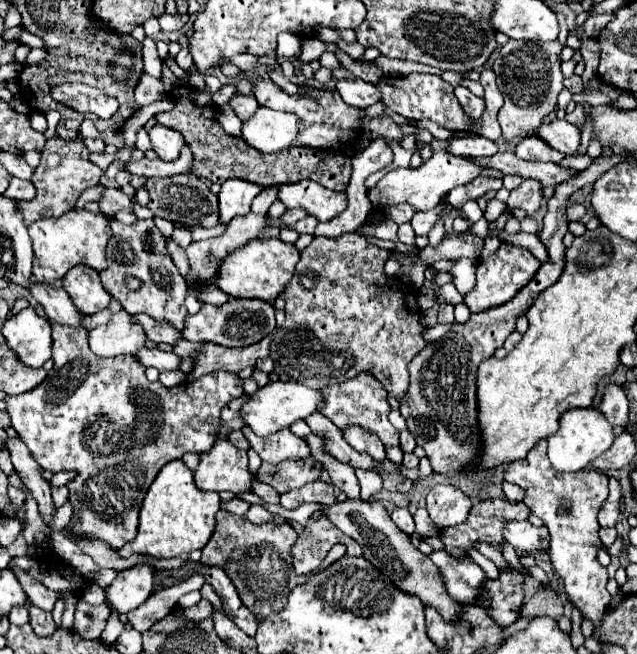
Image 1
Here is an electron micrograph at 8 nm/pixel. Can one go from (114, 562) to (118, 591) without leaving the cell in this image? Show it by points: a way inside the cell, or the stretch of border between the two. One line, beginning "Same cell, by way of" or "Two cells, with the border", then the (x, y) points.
Two cells, with the border (119, 572), (124, 571), (124, 569), (129, 569), (130, 567), (133, 567), (134, 565), (140, 563), (149, 564)

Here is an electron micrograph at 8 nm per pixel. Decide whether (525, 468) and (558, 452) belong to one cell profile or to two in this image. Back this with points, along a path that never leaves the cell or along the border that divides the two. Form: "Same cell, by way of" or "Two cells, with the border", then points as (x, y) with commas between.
Two cells, with the border (547, 439), (547, 454), (550, 458), (550, 463), (552, 463), (552, 465), (558, 471), (574, 472), (581, 471), (582, 469), (587, 469), (590, 467)

